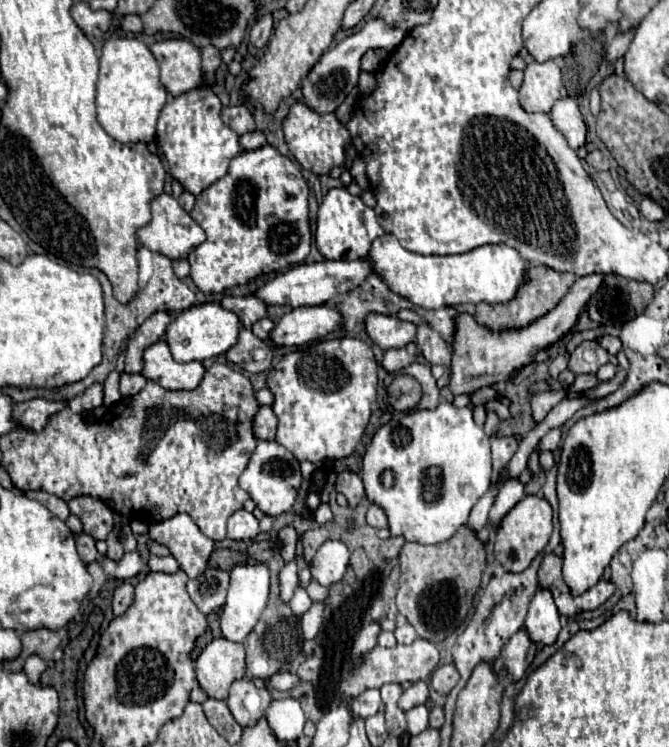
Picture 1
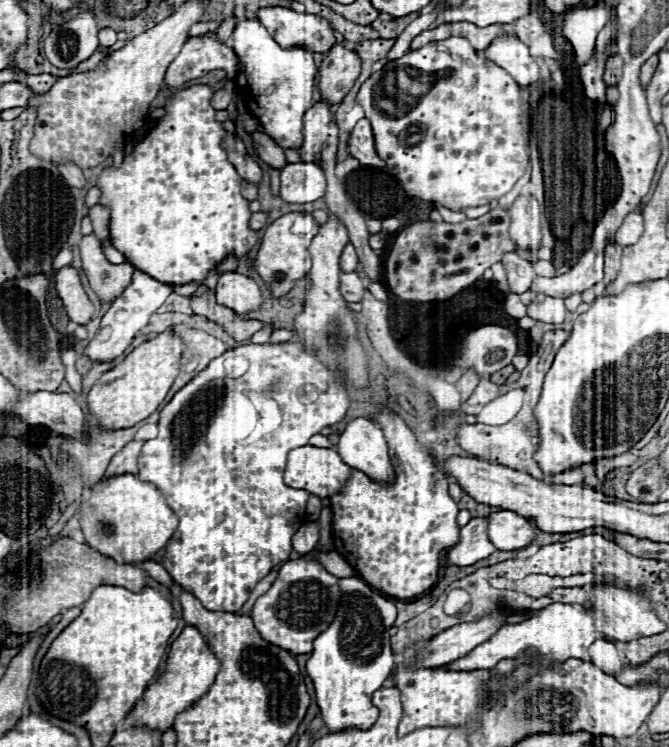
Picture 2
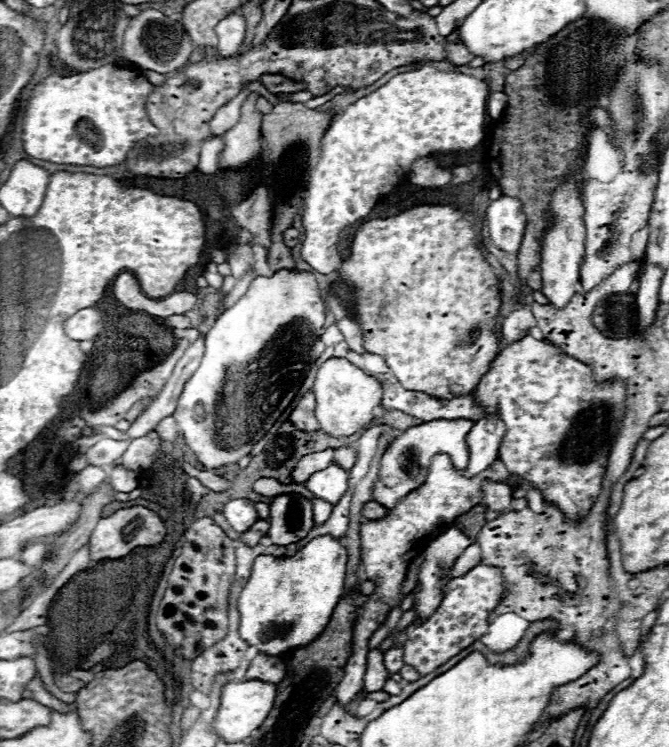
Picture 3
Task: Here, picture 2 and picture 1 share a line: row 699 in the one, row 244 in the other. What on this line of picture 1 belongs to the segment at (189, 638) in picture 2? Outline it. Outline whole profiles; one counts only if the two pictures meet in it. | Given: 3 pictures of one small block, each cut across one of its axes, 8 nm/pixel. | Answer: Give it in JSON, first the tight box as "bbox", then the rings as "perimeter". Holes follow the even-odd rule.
{"bbox":[138,194,206,260],"perimeter":[[[160,194],[152,200],[152,222],[138,230],[138,240],[152,252],[160,252],[170,260],[180,260],[186,258],[196,246],[200,246],[206,240],[206,234],[170,194]]]}

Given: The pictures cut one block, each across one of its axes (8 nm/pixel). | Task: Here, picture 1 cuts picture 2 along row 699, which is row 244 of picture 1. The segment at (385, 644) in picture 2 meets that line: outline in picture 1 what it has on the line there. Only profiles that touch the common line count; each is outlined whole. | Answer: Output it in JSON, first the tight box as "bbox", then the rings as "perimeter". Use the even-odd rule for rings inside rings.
{"bbox":[316,188,384,260],"perimeter":[[[332,188],[318,208],[316,246],[326,260],[356,260],[366,258],[372,242],[384,234],[374,210],[366,206],[360,196],[352,196],[346,188]]]}

